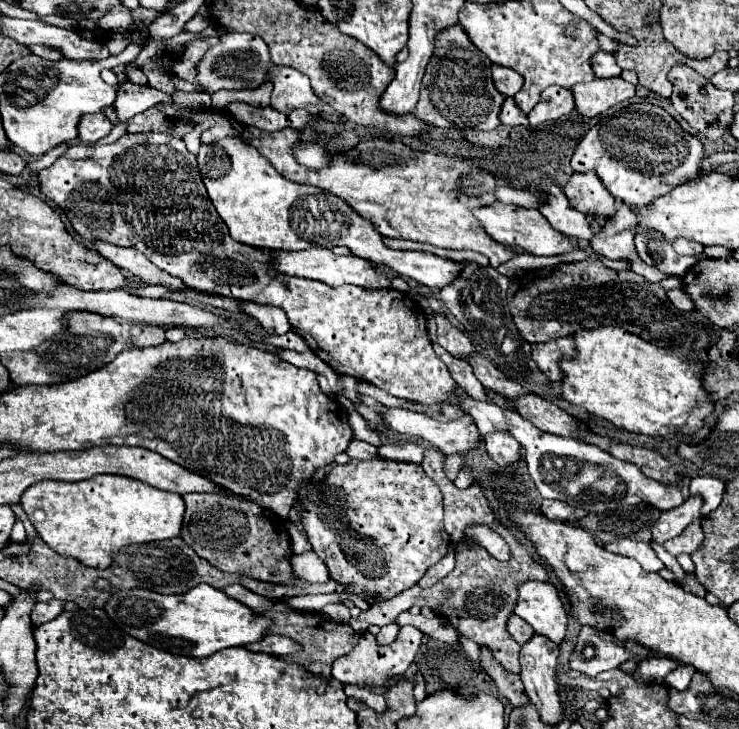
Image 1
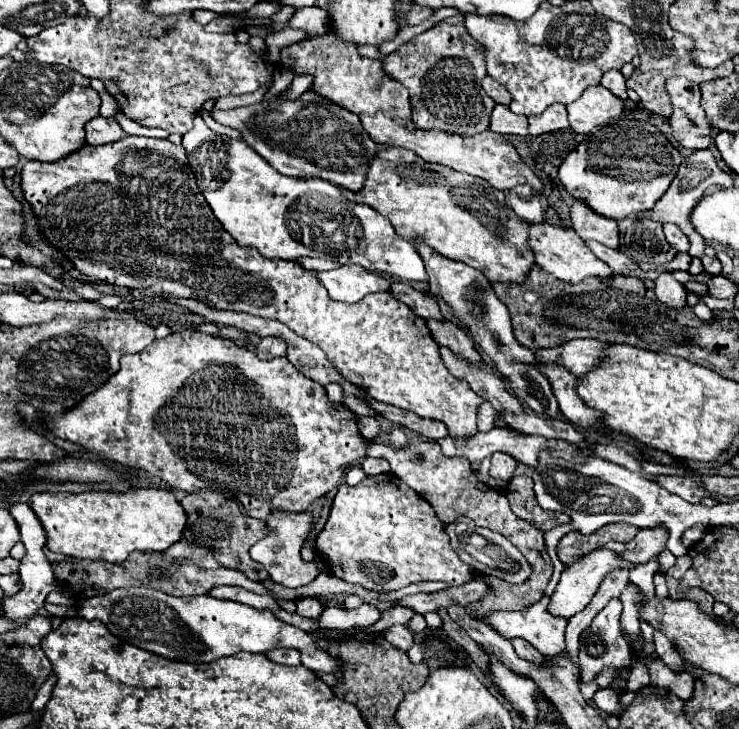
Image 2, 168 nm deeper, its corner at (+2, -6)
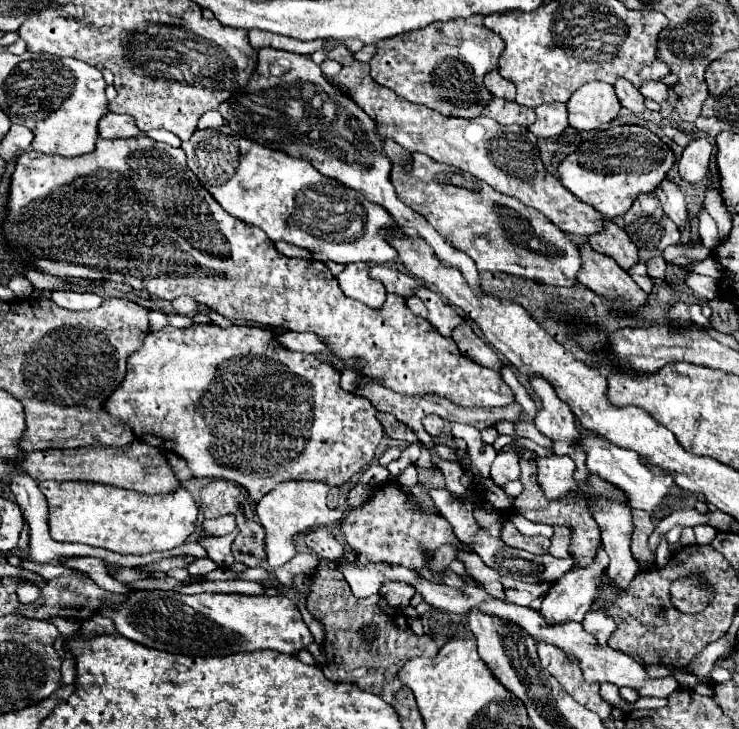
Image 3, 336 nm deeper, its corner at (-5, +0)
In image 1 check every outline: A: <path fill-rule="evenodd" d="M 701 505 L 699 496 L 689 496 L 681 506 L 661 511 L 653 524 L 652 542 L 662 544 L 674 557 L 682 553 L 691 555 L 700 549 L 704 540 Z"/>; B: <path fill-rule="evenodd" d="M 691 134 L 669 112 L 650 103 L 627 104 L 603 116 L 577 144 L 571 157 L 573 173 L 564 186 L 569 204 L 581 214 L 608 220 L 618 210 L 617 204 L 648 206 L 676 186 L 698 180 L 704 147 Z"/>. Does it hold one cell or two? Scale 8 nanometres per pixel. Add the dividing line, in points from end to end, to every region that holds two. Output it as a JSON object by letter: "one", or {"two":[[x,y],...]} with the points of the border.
{"A":{"two":[[700,517],[695,518],[677,535],[662,544]]},"B":{"two":[[573,173],[592,171],[617,203]]}}

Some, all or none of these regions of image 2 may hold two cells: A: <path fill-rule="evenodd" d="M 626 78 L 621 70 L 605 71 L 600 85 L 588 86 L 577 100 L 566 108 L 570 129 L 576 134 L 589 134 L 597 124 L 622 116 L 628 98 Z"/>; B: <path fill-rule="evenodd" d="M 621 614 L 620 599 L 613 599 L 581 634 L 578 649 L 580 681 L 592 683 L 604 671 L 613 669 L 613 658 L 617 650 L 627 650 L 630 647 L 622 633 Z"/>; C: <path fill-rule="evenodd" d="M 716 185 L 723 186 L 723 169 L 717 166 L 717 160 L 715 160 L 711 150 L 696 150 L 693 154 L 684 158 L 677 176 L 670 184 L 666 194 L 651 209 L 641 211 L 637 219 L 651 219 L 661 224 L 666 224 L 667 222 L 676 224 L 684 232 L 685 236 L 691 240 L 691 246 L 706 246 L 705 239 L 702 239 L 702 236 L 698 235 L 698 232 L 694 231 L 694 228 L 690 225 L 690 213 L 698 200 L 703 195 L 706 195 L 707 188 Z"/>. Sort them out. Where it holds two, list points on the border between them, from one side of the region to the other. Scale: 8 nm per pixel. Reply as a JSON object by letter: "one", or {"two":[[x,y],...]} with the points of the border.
{"A":{"two":[[600,85],[603,85],[624,100]]},"B":"one","C":"one"}

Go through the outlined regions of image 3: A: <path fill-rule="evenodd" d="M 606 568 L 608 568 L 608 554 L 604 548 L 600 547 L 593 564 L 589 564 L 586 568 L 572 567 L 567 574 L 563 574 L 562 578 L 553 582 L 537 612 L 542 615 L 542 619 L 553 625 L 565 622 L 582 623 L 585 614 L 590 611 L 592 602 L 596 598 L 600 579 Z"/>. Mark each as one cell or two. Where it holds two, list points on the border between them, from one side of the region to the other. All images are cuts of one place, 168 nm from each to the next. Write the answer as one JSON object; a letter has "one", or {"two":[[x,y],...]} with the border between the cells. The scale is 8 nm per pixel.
{"A":"one"}

